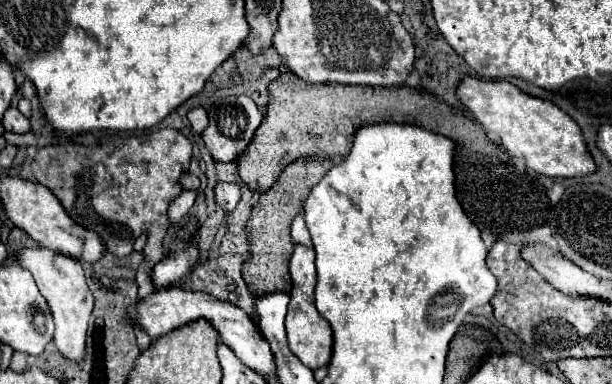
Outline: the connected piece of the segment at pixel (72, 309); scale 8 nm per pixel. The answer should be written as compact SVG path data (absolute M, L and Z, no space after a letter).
M23 248L21 252L17 252L17 264L33 274L39 292L51 308L51 314L55 318L53 342L59 348L59 352L71 360L83 360L87 322L93 312L93 294L85 282L81 262L51 252L47 248Z

